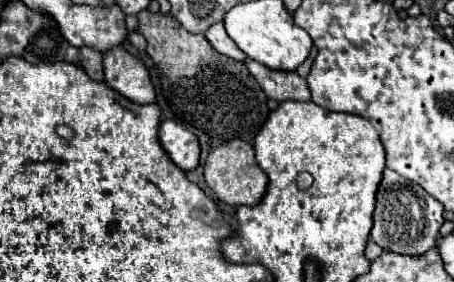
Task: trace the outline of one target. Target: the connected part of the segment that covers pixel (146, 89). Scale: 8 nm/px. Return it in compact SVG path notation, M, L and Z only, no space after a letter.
M123 46L113 48L103 54L105 84L137 104L155 102L155 90L149 80L149 72L135 56L131 56Z

